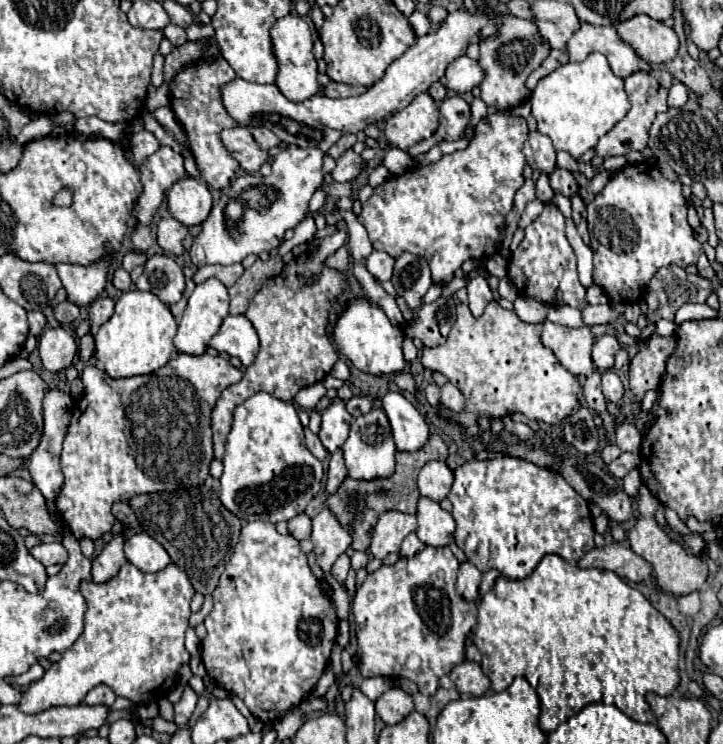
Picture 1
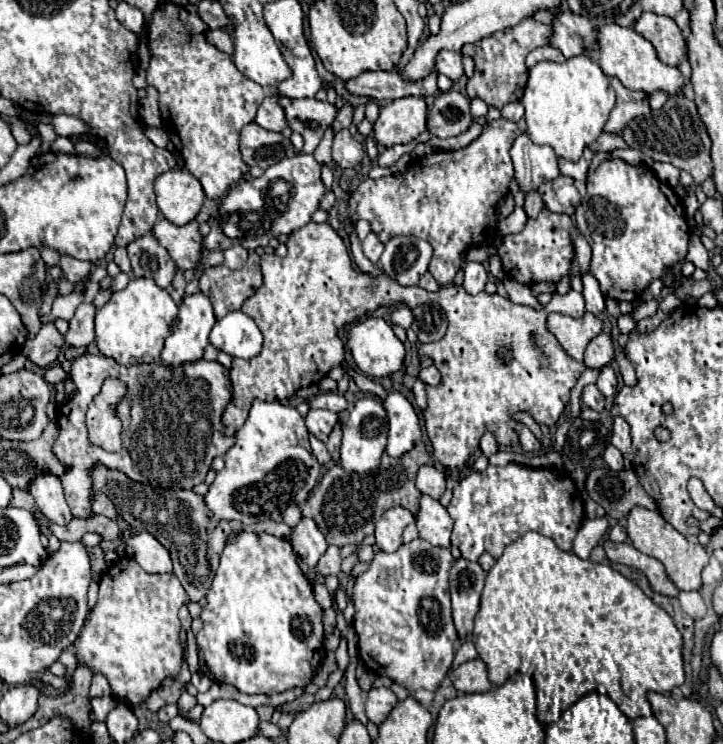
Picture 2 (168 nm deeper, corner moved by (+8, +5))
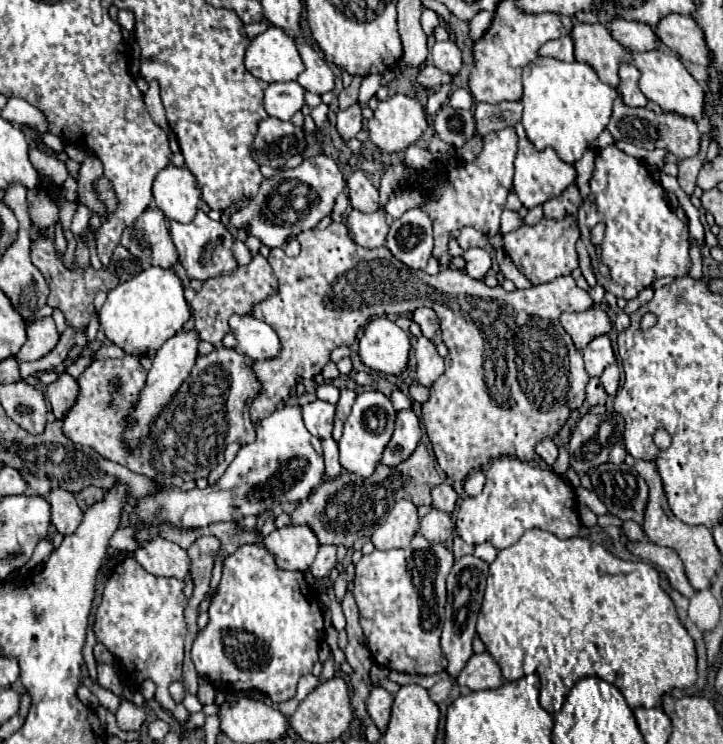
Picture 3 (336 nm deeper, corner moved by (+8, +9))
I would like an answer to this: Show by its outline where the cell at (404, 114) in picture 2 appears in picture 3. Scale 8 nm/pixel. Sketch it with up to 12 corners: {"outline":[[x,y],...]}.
{"outline":[[392,95],[368,121],[382,153],[400,153],[426,131],[416,97]]}

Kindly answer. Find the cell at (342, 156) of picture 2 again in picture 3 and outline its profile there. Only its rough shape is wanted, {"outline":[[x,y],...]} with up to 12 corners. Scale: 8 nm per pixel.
{"outline":[[362,107],[338,111],[336,127],[344,141],[362,129]]}

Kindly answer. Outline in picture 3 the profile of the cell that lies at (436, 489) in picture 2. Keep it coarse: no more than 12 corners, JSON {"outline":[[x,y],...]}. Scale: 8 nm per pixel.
{"outline":[[442,483],[432,491],[432,507],[454,513],[458,495]]}

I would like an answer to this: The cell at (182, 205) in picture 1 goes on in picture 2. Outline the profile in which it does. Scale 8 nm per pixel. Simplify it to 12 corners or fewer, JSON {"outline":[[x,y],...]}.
{"outline":[[186,169],[158,175],[158,209],[174,225],[192,221],[206,199]]}

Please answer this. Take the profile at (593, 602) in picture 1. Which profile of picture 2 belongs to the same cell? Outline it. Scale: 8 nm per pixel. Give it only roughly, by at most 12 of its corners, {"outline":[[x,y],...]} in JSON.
{"outline":[[540,533],[486,575],[472,641],[538,721],[684,683],[670,615]]}

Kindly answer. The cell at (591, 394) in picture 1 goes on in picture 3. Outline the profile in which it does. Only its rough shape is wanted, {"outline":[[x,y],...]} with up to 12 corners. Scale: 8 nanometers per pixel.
{"outline":[[592,377],[586,387],[590,407],[604,405],[606,395],[600,379]]}

